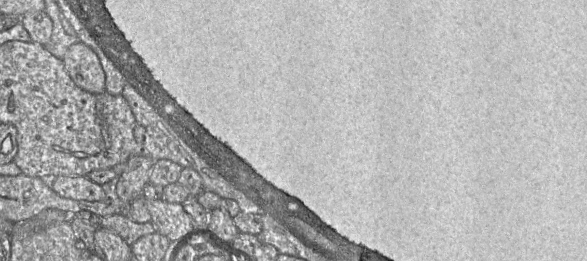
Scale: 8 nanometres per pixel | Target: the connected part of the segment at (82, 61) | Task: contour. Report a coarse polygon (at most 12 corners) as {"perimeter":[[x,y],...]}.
{"perimeter":[[71,45],[62,58],[82,90],[105,92],[105,73],[94,51]]}

